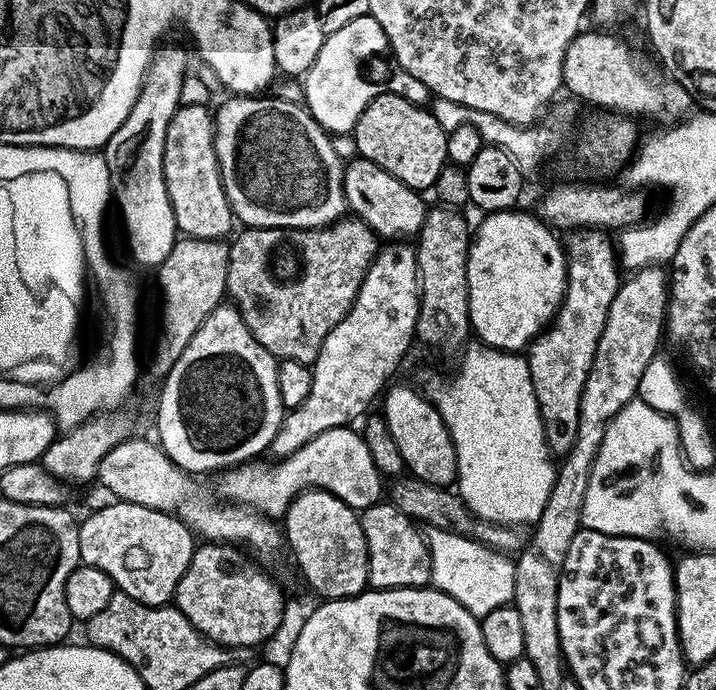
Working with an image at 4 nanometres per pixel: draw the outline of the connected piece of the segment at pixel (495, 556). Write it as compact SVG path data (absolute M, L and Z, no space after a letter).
M428 528L426 539L432 563L436 565L432 569L431 587L454 598L454 602L477 618L490 614L490 610L498 610L504 604L512 604L516 565L511 555L496 552L471 536L459 536L445 528Z

